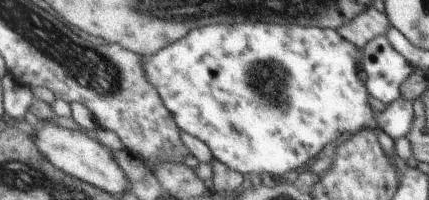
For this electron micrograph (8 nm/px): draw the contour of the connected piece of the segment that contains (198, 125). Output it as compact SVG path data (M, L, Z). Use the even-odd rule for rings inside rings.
M234 23L234 25L208 25L204 29L196 29L194 33L187 33L180 41L170 44L166 48L162 48L154 55L148 56L142 63L142 77L144 80L156 90L156 93L162 100L162 104L166 110L172 115L172 120L178 130L183 130L193 135L198 141L201 141L208 147L212 158L218 160L228 169L237 171L241 174L259 175L268 173L268 175L276 175L281 177L284 173L296 170L296 167L304 165L308 159L312 159L326 143L334 141L336 137L340 137L342 133L356 133L361 130L372 130L373 132L383 132L390 138L405 137L409 130L411 121L413 120L413 111L411 102L399 98L394 109L398 112L398 119L386 117L380 113L374 113L368 105L368 95L366 95L366 85L362 85L362 81L356 77L358 75L358 63L363 61L360 47L356 47L346 38L342 39L341 35L336 35L336 30L330 28L322 29L314 26L284 27L284 25L268 24L268 23Z

